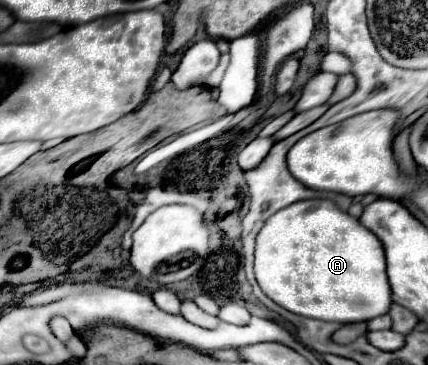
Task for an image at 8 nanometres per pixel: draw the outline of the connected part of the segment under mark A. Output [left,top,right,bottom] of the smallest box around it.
[255,199,393,323]

